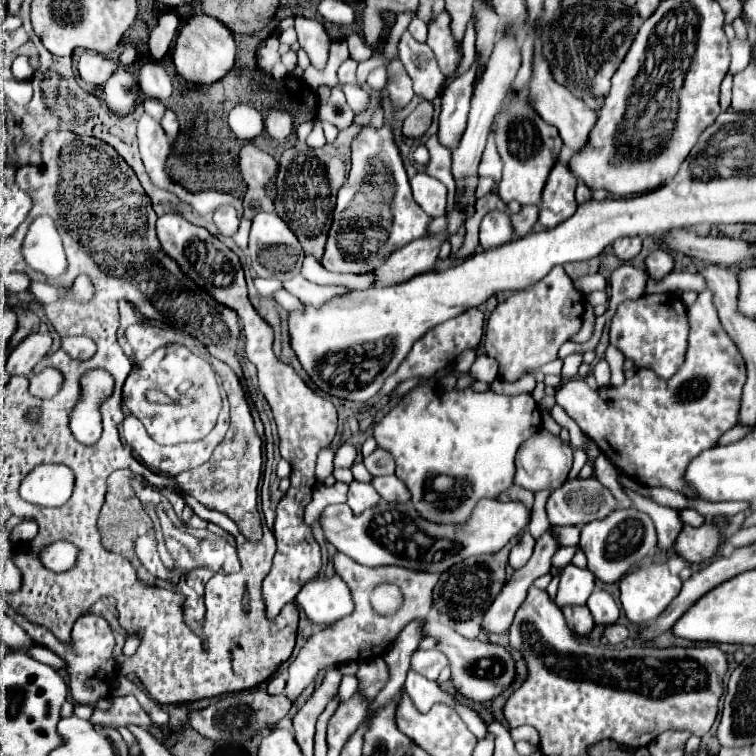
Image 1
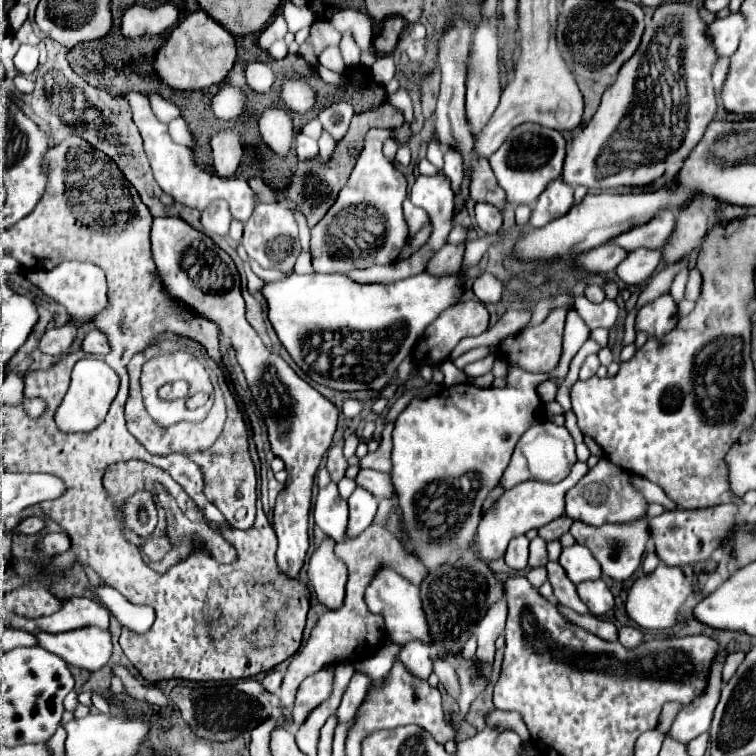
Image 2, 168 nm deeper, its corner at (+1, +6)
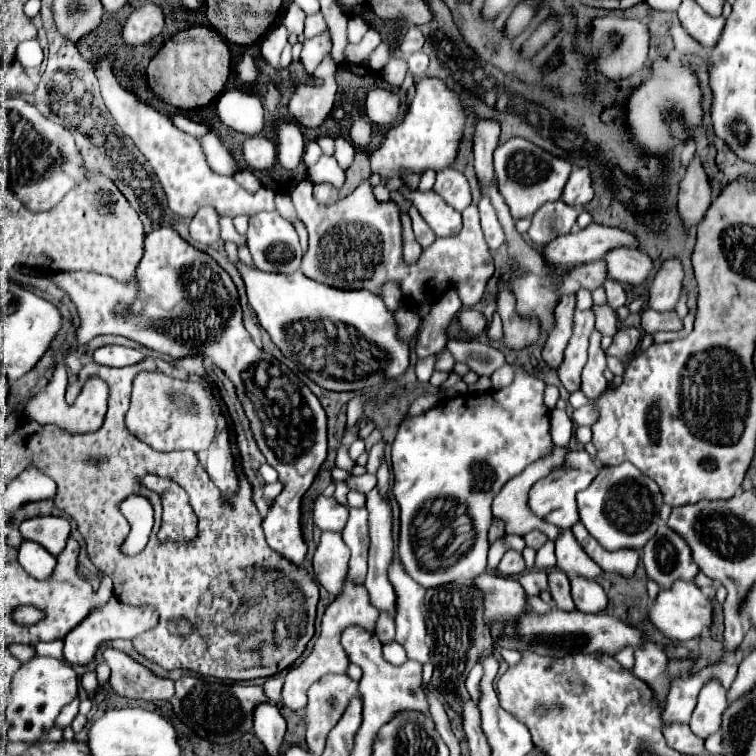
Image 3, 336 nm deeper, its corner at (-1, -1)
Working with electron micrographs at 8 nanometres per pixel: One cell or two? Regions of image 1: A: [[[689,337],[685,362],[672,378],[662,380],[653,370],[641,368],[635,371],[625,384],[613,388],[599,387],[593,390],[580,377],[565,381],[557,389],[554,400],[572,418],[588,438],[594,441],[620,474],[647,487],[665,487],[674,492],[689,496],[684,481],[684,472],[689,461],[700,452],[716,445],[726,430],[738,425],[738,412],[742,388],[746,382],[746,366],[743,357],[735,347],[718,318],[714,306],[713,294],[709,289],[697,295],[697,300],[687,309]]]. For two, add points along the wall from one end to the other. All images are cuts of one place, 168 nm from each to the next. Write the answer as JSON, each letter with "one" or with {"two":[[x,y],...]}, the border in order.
{"A":"one"}

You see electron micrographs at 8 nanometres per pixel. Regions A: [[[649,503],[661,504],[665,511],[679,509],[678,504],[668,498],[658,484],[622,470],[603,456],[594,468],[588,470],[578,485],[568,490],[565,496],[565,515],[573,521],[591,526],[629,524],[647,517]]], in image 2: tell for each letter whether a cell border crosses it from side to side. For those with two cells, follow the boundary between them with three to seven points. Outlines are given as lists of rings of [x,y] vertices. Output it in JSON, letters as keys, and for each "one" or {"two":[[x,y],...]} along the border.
{"A":{"two":[[633,475],[630,478],[630,482],[649,502]]}}

